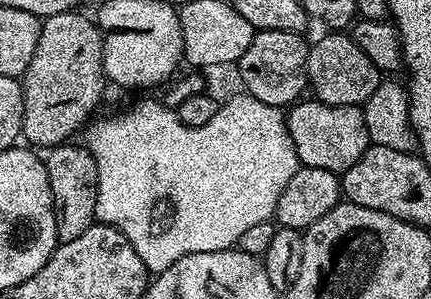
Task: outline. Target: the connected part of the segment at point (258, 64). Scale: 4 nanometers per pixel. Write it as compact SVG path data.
M256 31L253 42L249 42L249 50L241 54L237 65L239 76L247 87L244 88L246 95L257 98L261 102L269 102L269 106L277 106L281 109L296 103L308 87L307 49L309 44L303 39L304 37L298 32Z

